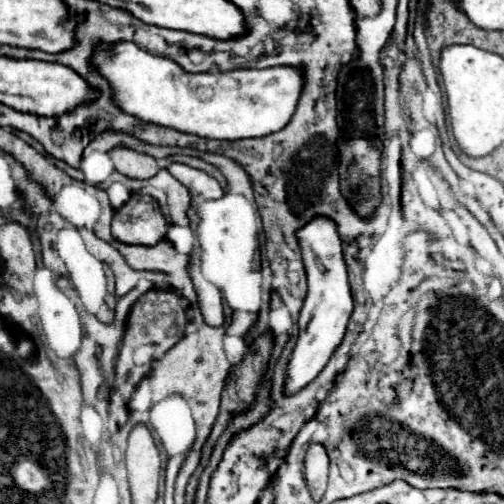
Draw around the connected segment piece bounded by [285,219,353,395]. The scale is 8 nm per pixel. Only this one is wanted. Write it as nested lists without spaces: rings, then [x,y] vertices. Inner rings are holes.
[[[313,219],[297,231],[301,255],[307,271],[309,291],[299,315],[299,337],[285,369],[285,395],[293,395],[311,383],[327,365],[333,351],[341,345],[345,327],[353,311],[353,299],[347,279],[347,265],[341,253],[341,239],[331,219]]]

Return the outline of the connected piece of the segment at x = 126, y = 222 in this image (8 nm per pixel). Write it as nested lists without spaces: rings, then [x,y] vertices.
[[[133,193],[131,199],[115,211],[111,233],[127,245],[155,245],[165,237],[167,227],[159,203],[151,195]]]

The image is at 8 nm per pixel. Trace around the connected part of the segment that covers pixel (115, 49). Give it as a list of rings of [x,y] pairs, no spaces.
[[[117,41],[113,45],[99,43],[91,55],[91,67],[103,75],[111,85],[113,103],[129,113],[139,117],[145,123],[155,123],[163,127],[173,127],[183,133],[207,137],[207,139],[247,139],[247,137],[265,137],[283,129],[299,101],[299,91],[303,89],[305,77],[299,69],[293,67],[269,67],[269,69],[233,69],[223,73],[187,73],[169,57],[151,55],[145,49],[137,47],[131,41]]]

